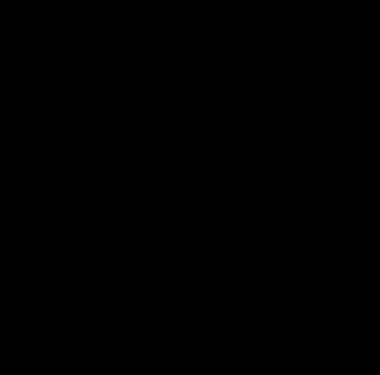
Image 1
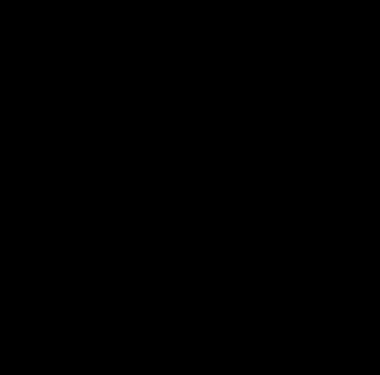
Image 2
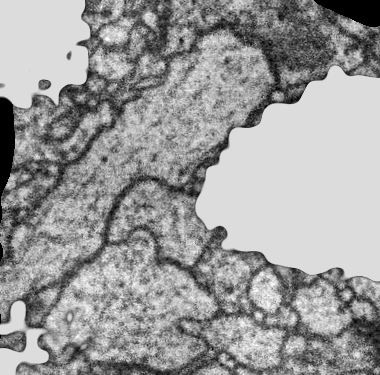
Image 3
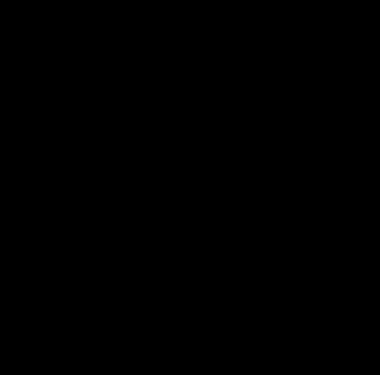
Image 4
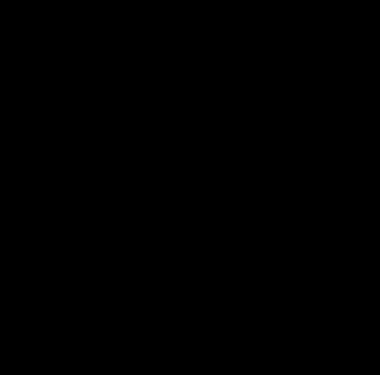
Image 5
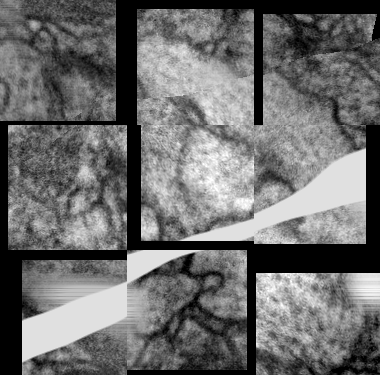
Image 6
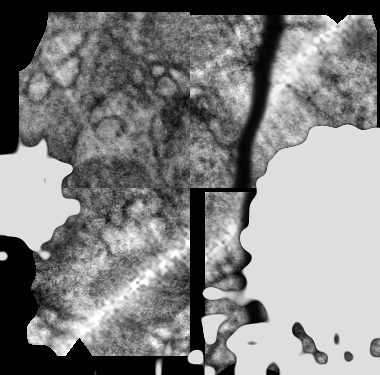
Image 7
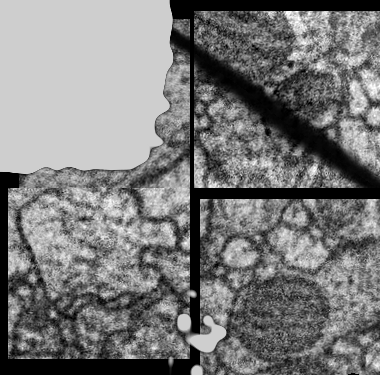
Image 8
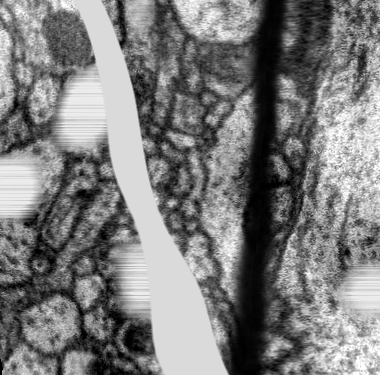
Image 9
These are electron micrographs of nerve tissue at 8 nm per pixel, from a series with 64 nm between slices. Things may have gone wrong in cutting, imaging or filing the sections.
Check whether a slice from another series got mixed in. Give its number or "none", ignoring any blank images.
9

